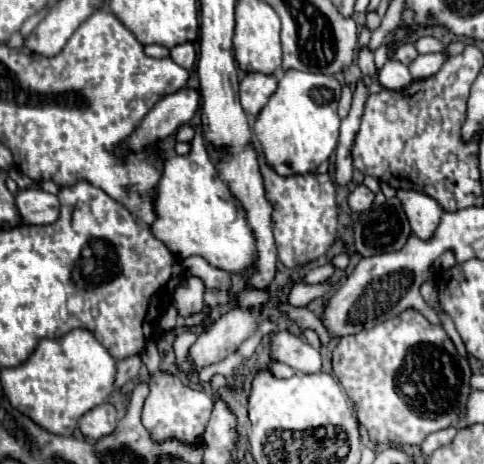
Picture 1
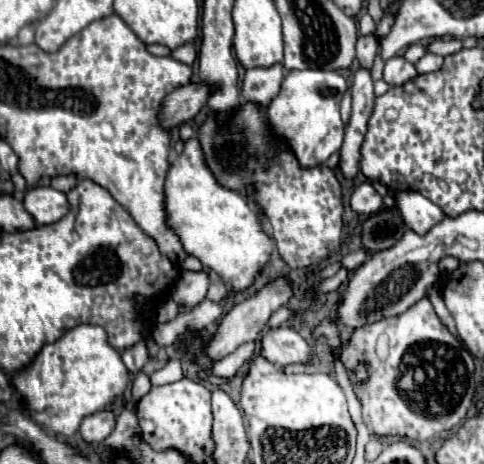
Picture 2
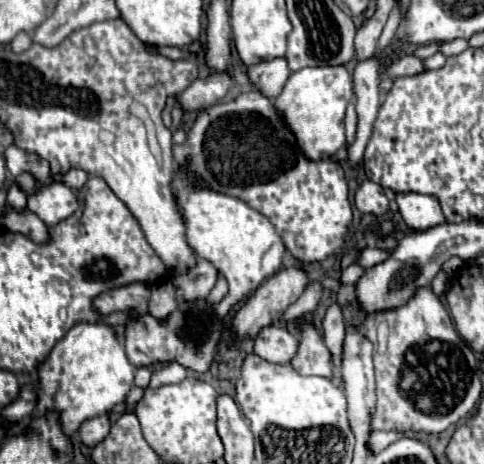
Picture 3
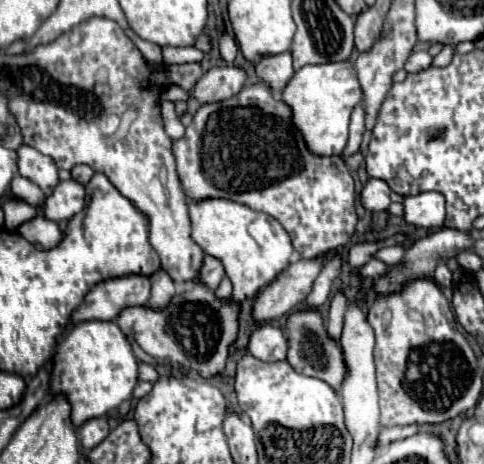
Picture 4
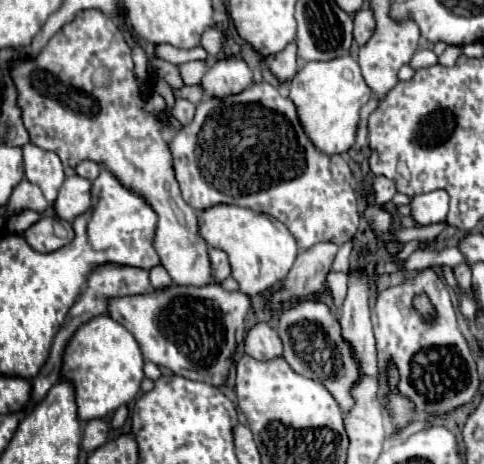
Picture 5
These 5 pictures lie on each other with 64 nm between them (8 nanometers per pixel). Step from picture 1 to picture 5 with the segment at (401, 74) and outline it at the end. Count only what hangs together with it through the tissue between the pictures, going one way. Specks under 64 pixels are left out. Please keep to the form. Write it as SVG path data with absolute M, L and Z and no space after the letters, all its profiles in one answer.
M418 50L412 60L410 60L410 66L414 70L420 70L420 68L428 68L428 66L434 66L438 62L436 54L432 50Z

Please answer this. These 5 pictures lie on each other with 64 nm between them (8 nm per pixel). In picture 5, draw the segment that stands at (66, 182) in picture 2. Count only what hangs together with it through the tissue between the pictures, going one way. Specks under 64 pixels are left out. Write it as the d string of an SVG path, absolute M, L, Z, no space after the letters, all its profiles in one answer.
M84 160L84 162L80 162L76 166L76 174L82 176L82 178L86 178L86 180L94 180L98 176L98 172L100 172L100 164L90 162L90 160Z

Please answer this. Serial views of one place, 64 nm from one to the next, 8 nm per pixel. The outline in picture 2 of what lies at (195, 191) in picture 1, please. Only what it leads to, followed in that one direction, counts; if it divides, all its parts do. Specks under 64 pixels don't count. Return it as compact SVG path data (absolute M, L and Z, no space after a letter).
M196 136L186 140L184 152L170 162L164 194L166 226L176 232L182 248L200 258L208 270L220 274L222 280L230 284L232 292L248 288L256 280L258 272L268 264L276 244L258 222L256 210L250 206L250 202L242 194L224 188L216 180L206 164L200 140Z

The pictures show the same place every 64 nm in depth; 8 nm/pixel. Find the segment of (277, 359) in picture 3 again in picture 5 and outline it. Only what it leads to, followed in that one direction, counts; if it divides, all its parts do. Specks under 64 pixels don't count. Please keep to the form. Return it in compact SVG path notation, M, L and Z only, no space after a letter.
M256 324L246 334L246 354L256 360L272 360L282 356L282 340L270 324Z

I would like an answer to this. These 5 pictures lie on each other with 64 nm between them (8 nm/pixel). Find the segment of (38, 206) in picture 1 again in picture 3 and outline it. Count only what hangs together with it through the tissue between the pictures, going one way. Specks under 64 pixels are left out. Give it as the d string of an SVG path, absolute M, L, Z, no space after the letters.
M52 182L32 194L28 194L28 210L32 210L44 224L54 226L68 218L78 208L74 190L60 182Z

